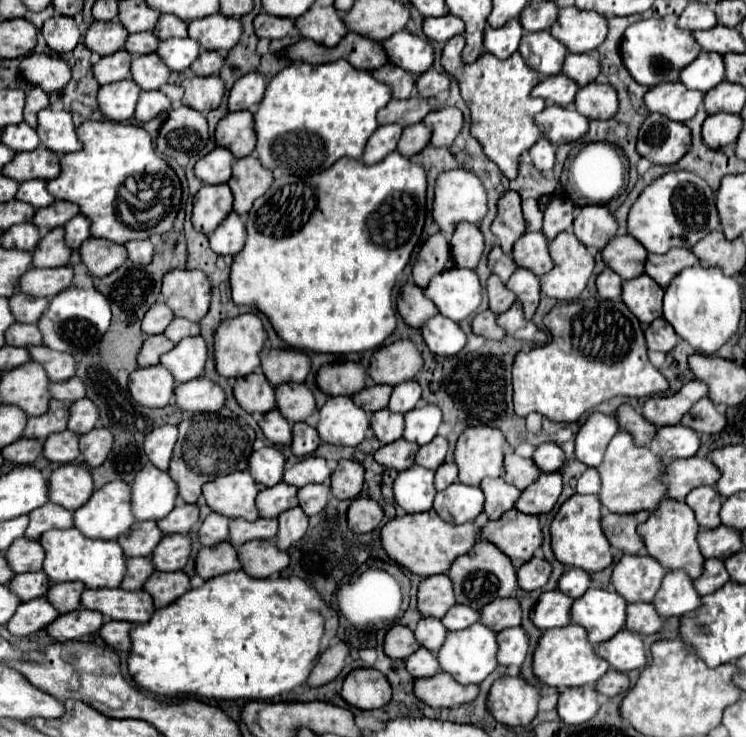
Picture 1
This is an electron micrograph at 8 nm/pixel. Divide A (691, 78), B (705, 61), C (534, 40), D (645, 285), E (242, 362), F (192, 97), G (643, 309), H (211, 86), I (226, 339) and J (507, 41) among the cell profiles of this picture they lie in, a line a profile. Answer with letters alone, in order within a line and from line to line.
A B
C
D G
E I
F H
J

